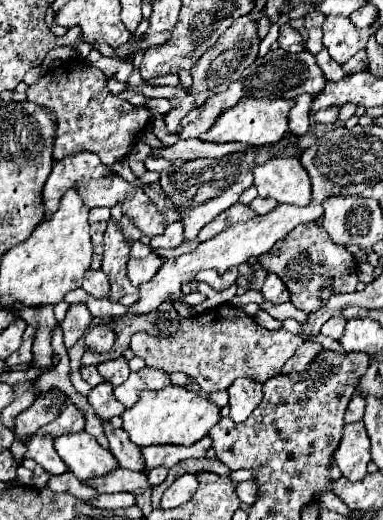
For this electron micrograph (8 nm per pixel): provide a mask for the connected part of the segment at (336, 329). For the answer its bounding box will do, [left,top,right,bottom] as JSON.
[322,316,346,340]

